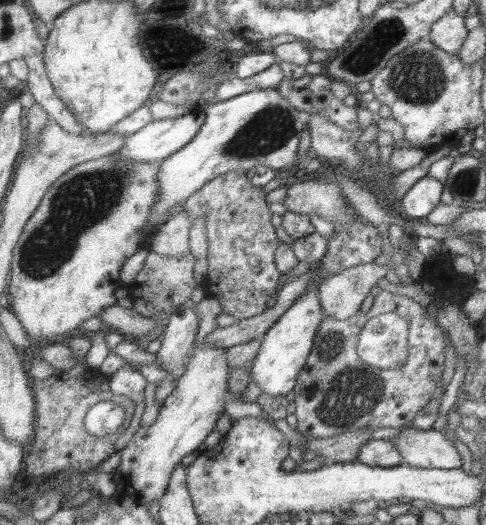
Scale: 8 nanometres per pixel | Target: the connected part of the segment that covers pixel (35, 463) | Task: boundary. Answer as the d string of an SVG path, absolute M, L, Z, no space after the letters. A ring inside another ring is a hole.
M92 334L71 339L68 348L72 351L76 364L67 370L54 370L48 380L31 380L30 386L36 403L34 411L34 435L32 441L25 447L23 463L25 475L39 477L62 472L66 469L75 472L93 472L95 468L107 459L114 451L114 441L127 429L134 414L134 401L126 396L113 396L108 389L108 376L97 369L85 365L85 353L91 345ZM113 399L123 408L123 423L115 433L105 437L89 435L83 427L83 418L87 410L98 401Z

